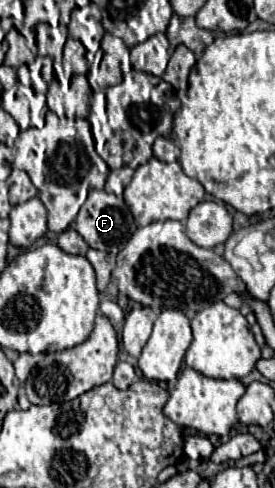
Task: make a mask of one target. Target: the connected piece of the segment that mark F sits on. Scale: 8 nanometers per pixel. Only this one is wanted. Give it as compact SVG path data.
M92 190L88 194L88 200L84 202L84 206L78 212L74 228L78 230L78 234L86 240L86 244L90 248L116 256L124 248L124 242L128 242L128 238L136 232L136 222L132 218L130 208L126 206L124 198L108 194L106 190Z

